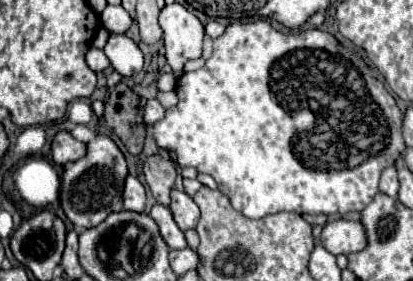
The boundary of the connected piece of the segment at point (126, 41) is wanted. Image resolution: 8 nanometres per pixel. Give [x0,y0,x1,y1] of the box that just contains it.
[105,35,143,77]

